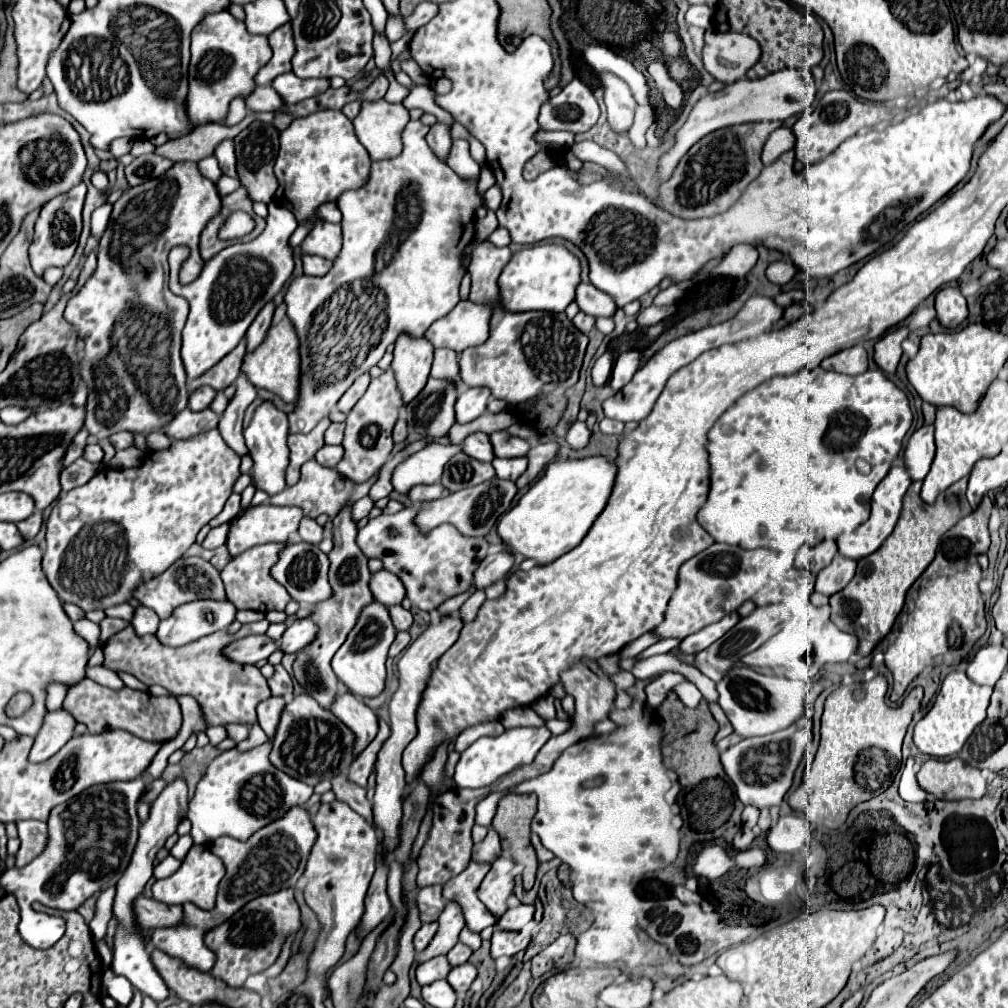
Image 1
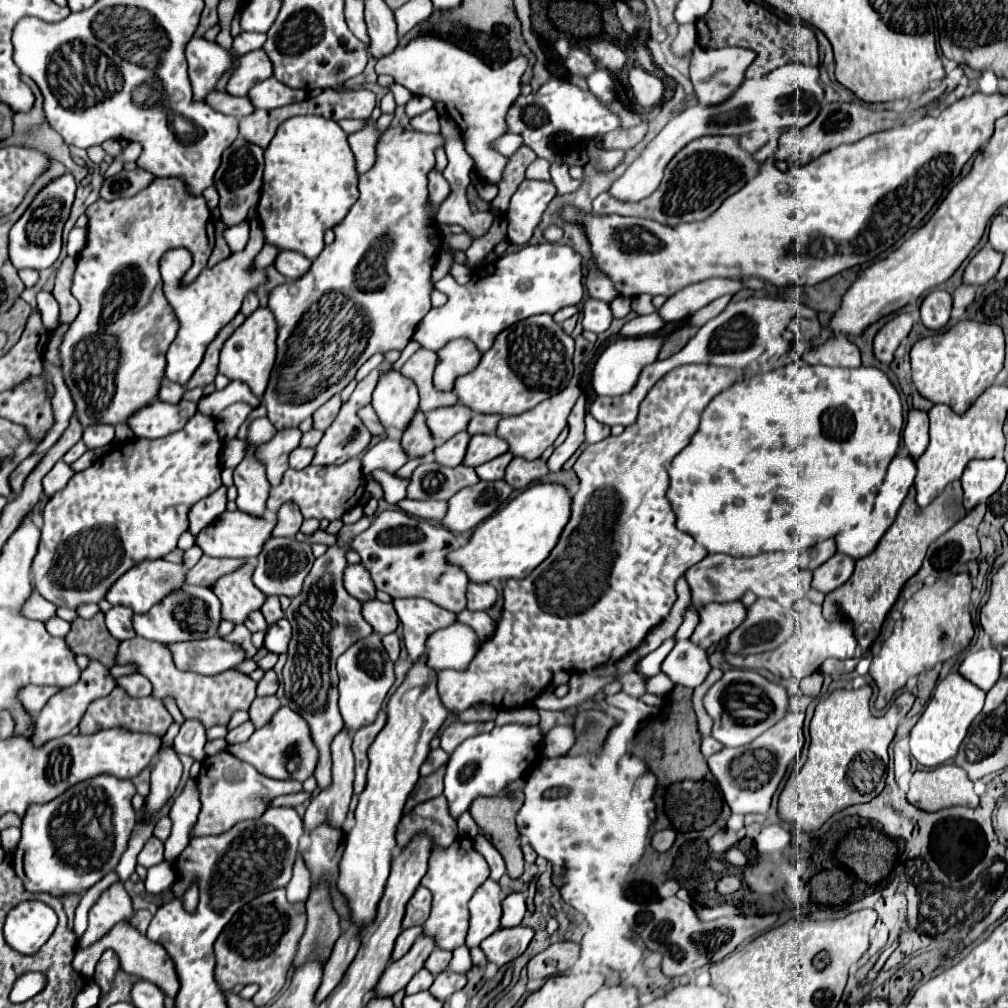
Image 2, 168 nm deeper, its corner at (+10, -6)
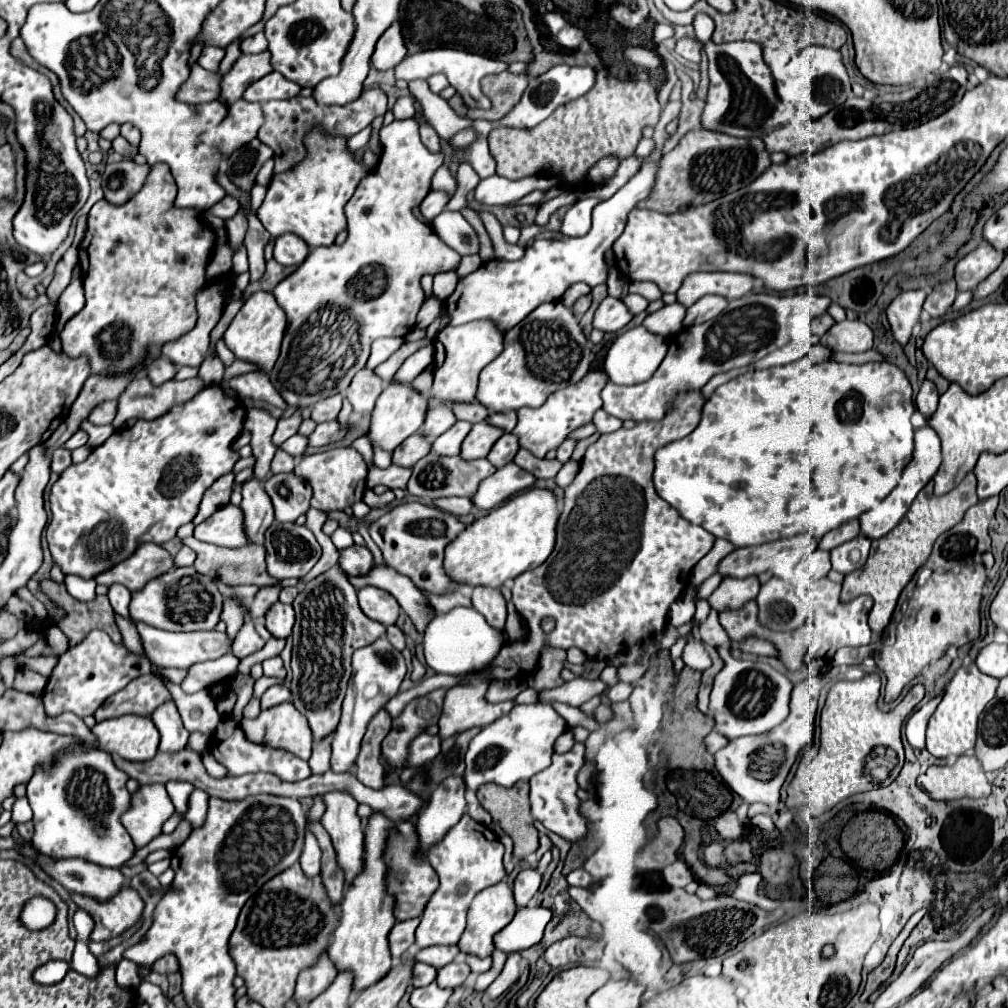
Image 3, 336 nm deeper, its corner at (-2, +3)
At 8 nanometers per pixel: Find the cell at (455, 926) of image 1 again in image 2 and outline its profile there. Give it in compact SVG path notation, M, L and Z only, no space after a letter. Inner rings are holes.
M419 936L403 958L391 962L385 968L385 972L381 974L381 980L373 988L373 994L379 998L387 998L387 996L393 996L395 992L403 990L407 986L407 982L423 968L423 962L433 952L433 948L435 948L435 944L431 938Z

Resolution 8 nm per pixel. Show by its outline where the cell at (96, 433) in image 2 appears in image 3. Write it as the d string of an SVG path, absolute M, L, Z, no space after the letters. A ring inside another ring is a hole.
M105 401L93 409L93 415L89 415L89 421L93 425L111 425L117 415L117 401Z

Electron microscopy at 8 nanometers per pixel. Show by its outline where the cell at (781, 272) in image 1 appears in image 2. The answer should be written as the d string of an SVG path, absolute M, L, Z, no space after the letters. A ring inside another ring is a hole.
M709 278L705 282L689 284L689 286L685 286L685 290L679 290L671 298L667 298L663 308L659 308L659 316L665 322L679 322L679 320L691 316L693 312L697 312L699 308L707 306L709 302L713 302L715 298L721 298L725 294L733 296L743 288L761 290L763 282L759 278L749 278L749 280Z

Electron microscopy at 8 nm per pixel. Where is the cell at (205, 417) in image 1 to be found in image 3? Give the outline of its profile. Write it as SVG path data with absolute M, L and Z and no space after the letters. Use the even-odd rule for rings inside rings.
M145 375L135 377L125 393L119 397L117 417L113 421L113 427L119 429L127 419L145 419L153 421L169 413L169 409L183 405L185 401L191 401L201 389L203 381L199 377L187 379L187 381L169 381L169 385L153 385Z

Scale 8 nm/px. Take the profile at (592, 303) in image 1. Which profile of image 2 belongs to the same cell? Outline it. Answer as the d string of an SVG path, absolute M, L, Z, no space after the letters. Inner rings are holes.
M589 298L585 302L585 306L583 306L583 330L601 334L611 326L611 320L613 320L613 316L611 316L609 304L595 300L595 298Z

